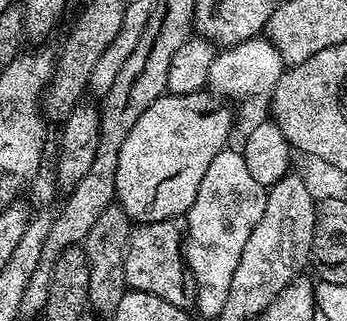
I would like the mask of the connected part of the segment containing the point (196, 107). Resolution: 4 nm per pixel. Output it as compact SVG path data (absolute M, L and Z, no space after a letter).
M208 90L177 96L165 94L148 107L138 122L134 122L134 130L130 130L119 155L116 179L116 200L133 222L175 221L176 216L188 213L202 186L202 178L206 178L206 170L210 170L210 162L214 162L219 152L225 151L227 144L224 143L232 132L232 112L227 106Z

